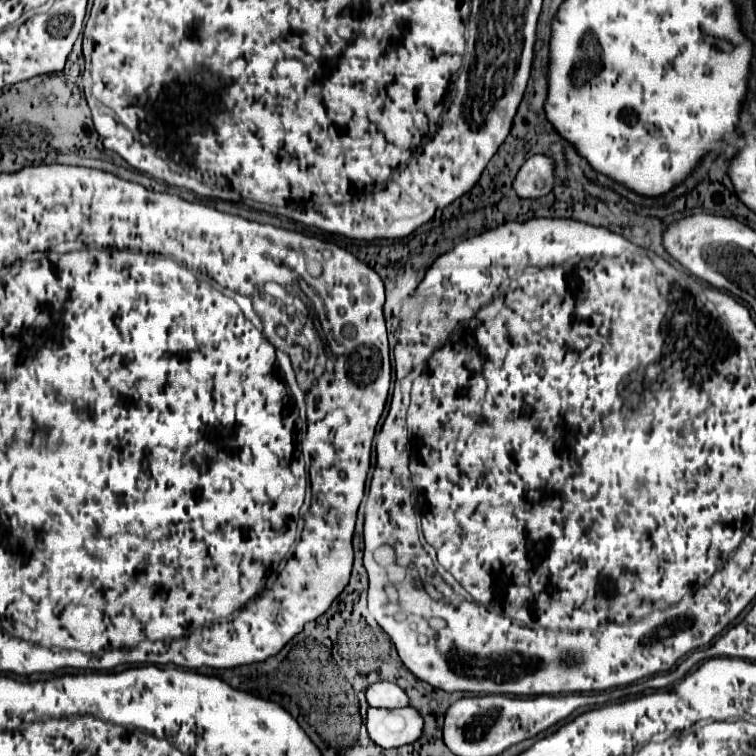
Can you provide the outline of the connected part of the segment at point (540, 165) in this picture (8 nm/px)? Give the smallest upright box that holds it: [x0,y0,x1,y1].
[513,155,555,199]

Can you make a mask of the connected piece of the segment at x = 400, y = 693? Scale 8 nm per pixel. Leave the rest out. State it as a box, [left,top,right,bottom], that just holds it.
[367,681,409,707]

